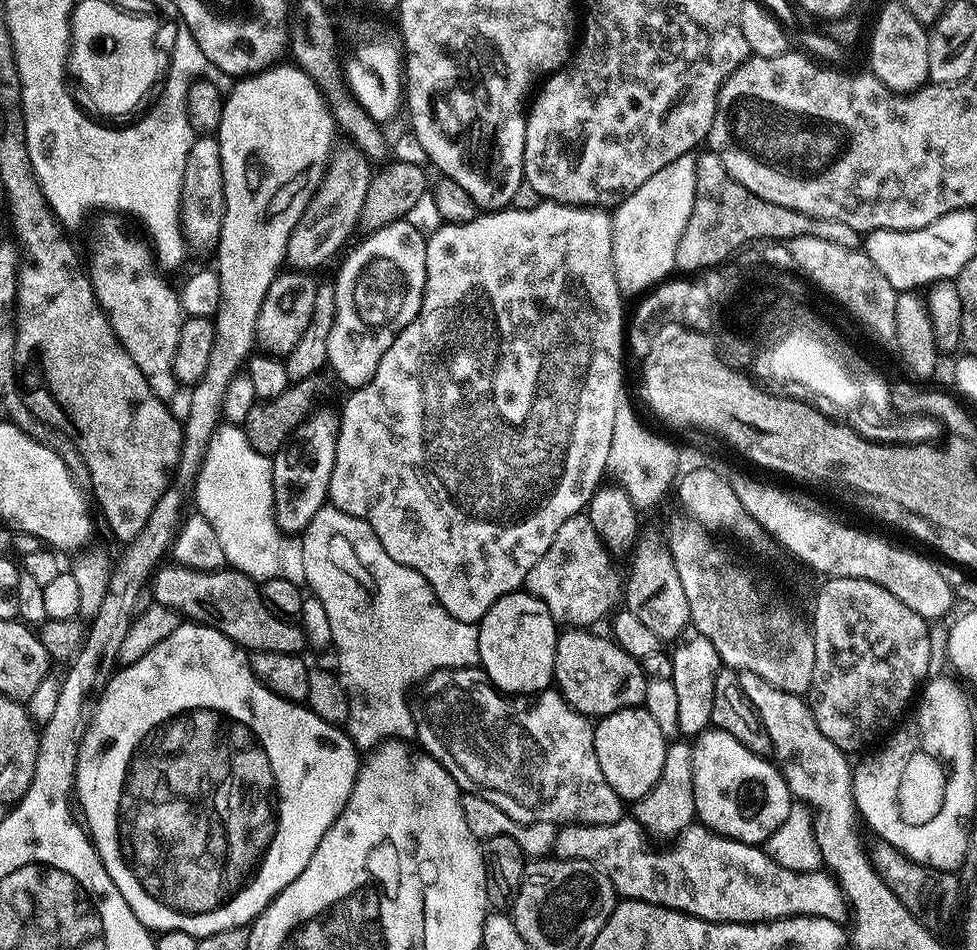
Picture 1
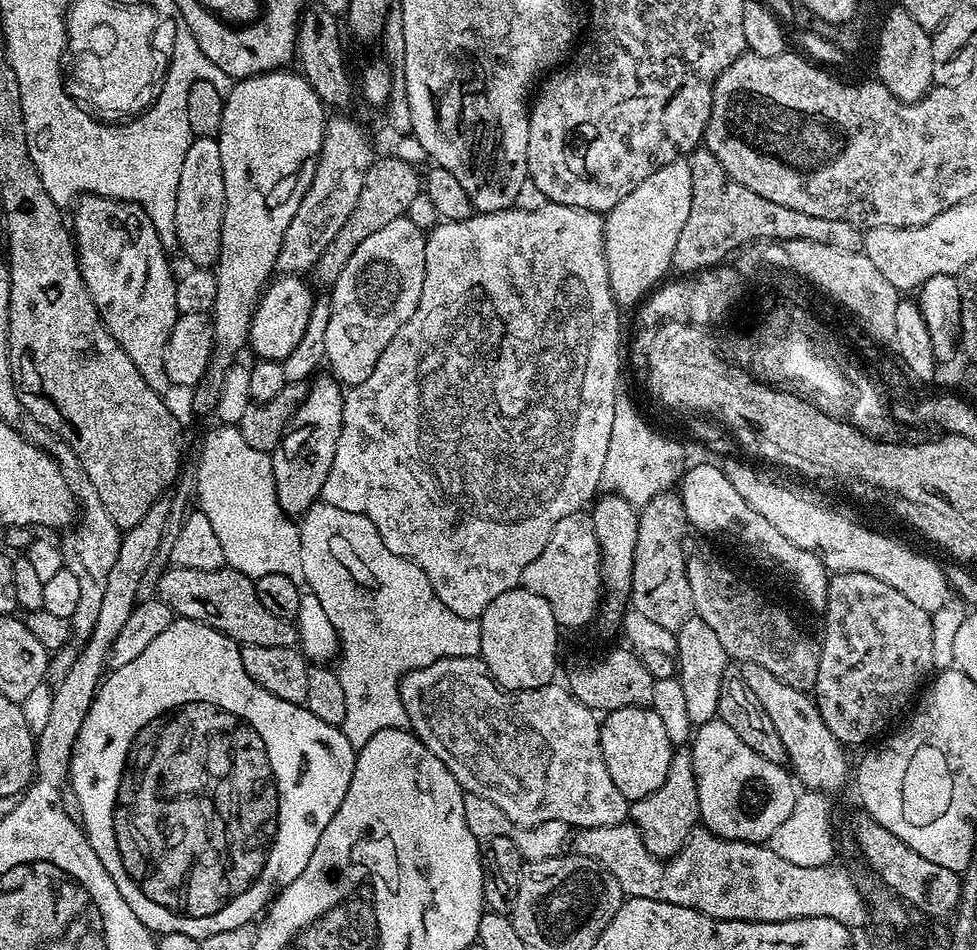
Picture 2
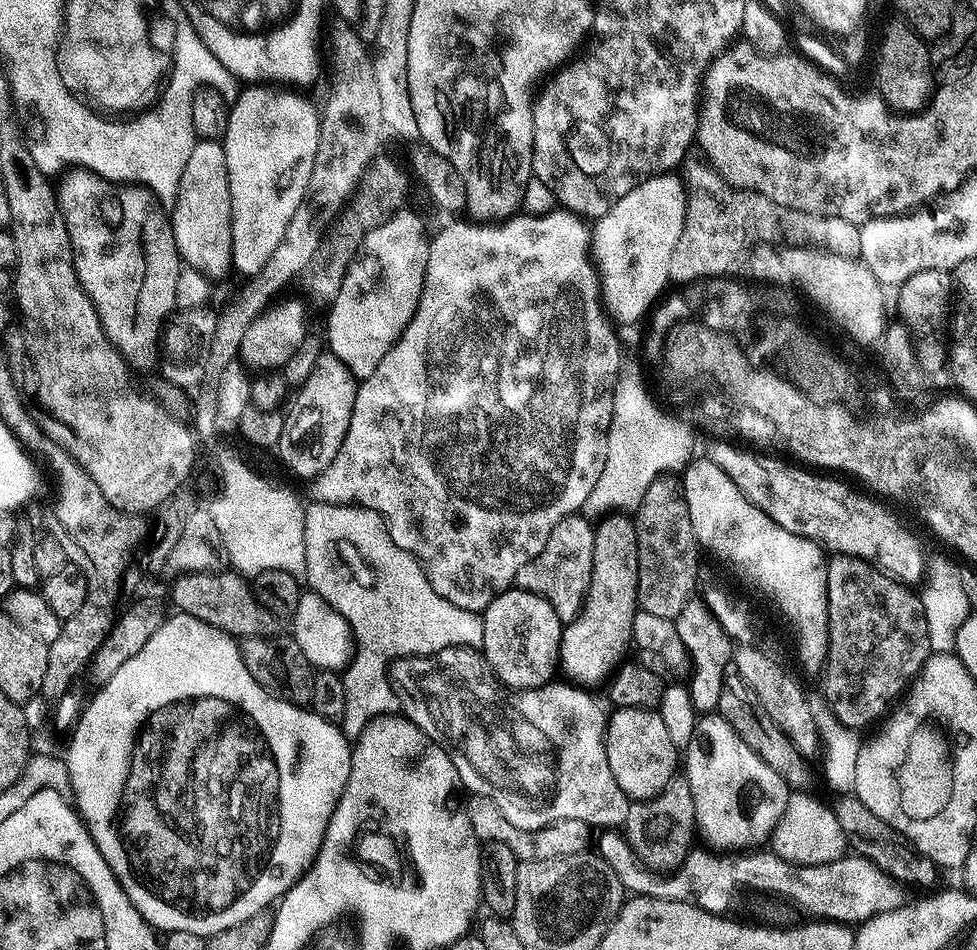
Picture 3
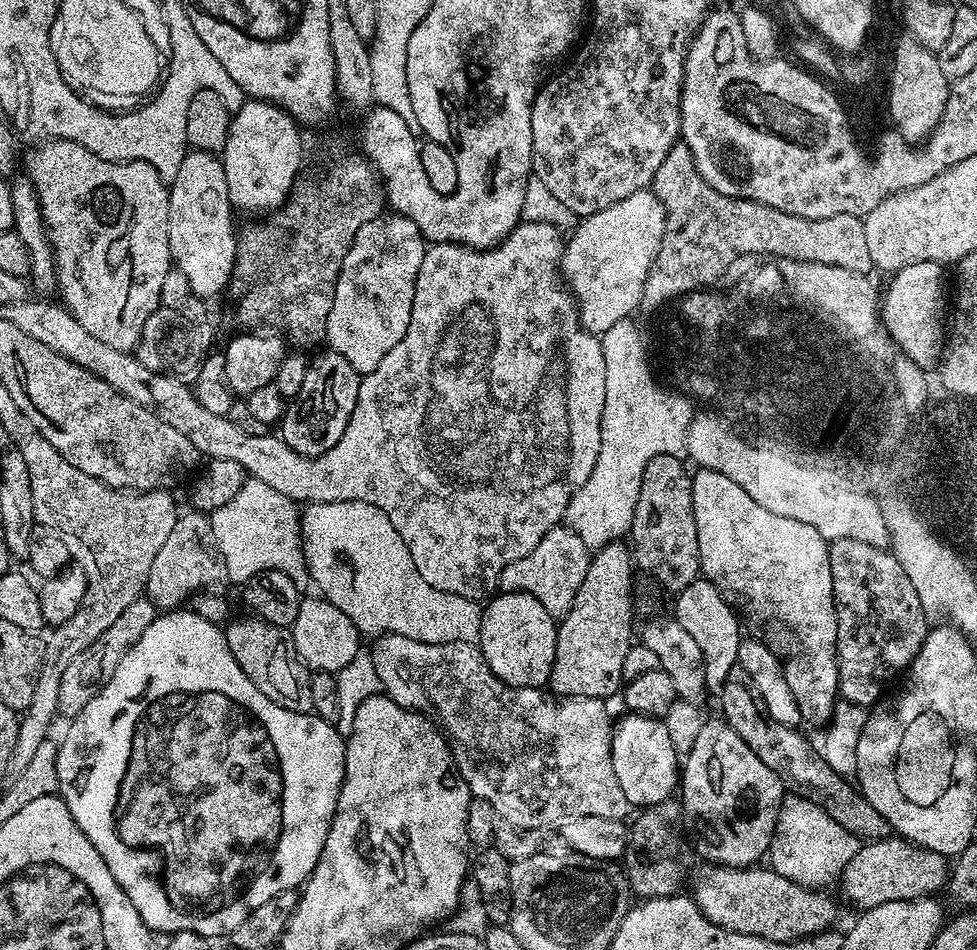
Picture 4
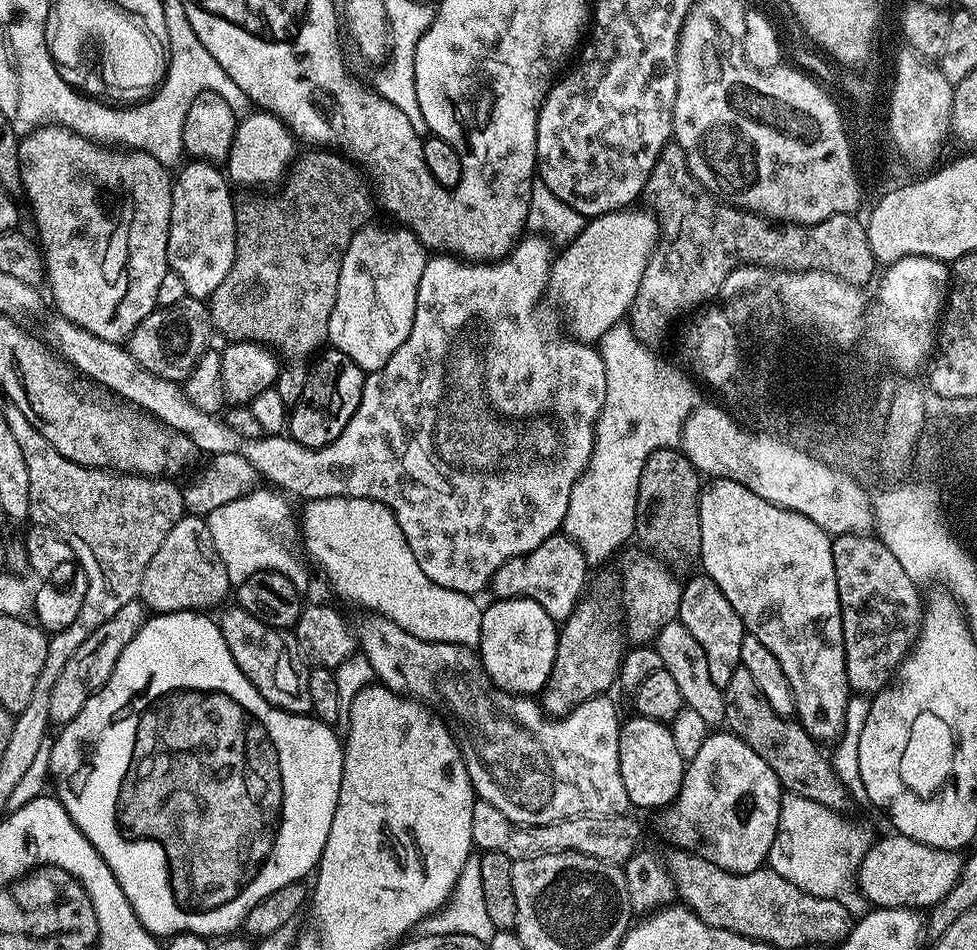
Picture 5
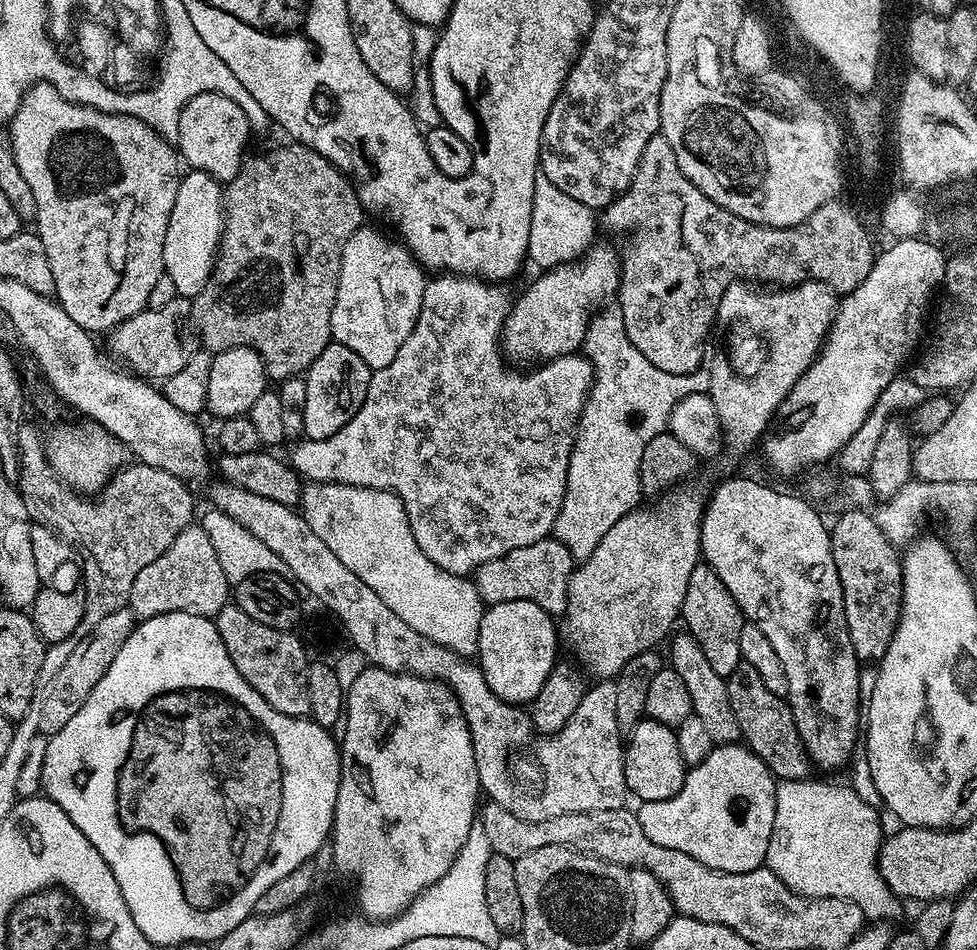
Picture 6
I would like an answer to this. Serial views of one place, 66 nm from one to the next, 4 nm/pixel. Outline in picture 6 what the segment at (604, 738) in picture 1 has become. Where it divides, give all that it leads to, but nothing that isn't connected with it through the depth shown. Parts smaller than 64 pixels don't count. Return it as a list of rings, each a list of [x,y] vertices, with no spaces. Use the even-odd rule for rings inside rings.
[[[639,720],[631,732],[627,733],[623,750],[626,786],[631,795],[637,796],[637,801],[665,800],[678,794],[684,781],[686,765],[678,750],[675,728],[657,720]]]

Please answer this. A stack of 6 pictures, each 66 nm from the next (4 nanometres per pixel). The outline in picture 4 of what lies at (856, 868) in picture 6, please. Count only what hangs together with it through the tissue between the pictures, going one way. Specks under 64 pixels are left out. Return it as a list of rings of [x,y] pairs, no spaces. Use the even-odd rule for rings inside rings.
[[[788,794],[780,801],[776,829],[766,856],[769,861],[772,859],[770,861],[772,871],[782,874],[782,878],[790,878],[790,882],[801,884],[803,888],[824,890],[827,889],[827,884],[832,884],[835,880],[837,883],[843,877],[846,866],[861,847],[862,844],[858,837],[850,834],[850,830],[846,830],[838,822],[834,822],[834,818],[830,818],[830,814],[826,814],[826,810],[822,810],[822,806],[818,806],[801,796]]]

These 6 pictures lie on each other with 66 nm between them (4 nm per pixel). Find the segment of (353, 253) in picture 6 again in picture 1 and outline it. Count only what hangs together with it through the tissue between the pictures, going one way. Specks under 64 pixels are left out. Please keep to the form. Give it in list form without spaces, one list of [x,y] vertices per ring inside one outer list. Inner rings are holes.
[[[401,218],[394,224],[387,224],[376,232],[369,232],[365,240],[349,254],[334,277],[336,285],[336,313],[334,326],[330,326],[330,342],[326,342],[328,351],[327,367],[332,368],[331,375],[341,380],[348,390],[360,388],[378,370],[378,362],[382,362],[382,354],[390,350],[394,338],[414,322],[418,310],[422,306],[424,287],[426,286],[426,246],[425,233],[419,232]]]

